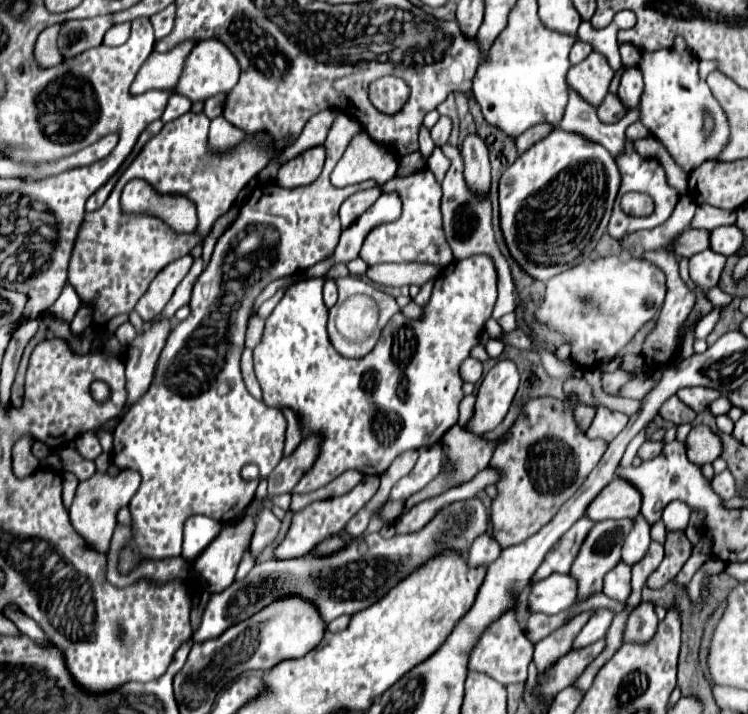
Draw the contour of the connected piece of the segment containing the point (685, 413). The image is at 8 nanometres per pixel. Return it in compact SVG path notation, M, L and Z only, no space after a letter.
M677 396L669 398L669 402L665 402L665 404L661 406L659 414L661 414L667 422L673 422L675 426L679 426L679 424L687 424L687 422L693 422L695 416L697 416L697 412L691 410L687 404L683 404Z

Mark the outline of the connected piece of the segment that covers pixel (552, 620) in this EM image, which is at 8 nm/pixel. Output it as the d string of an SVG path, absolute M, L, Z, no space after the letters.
M569 610L555 614L555 616L543 616L543 614L531 614L527 620L527 628L525 628L525 636L529 638L531 644L537 644L539 640L543 640L545 636L549 636L551 632L555 632L557 628L563 626L563 622L571 616Z

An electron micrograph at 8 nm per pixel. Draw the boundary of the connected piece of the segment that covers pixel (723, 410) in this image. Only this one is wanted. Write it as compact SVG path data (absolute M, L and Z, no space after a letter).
M721 396L719 400L715 400L715 402L711 402L711 404L709 404L709 412L711 412L711 416L727 414L727 412L729 412L729 408L731 408L731 404L727 404L727 396Z

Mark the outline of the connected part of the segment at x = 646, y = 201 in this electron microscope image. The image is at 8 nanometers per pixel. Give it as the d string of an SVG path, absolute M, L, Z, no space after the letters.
M645 194L623 196L623 208L631 216L649 216L653 212L653 200Z

